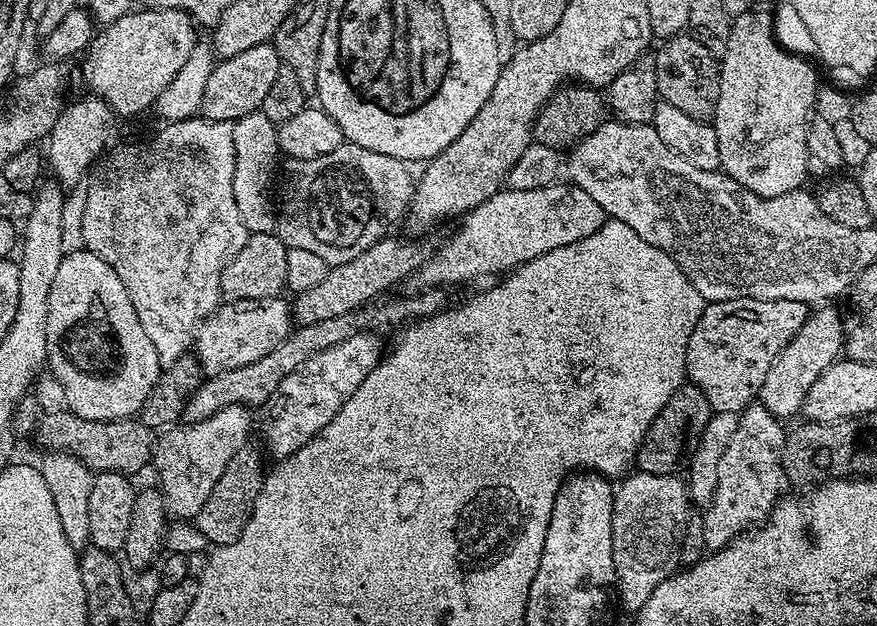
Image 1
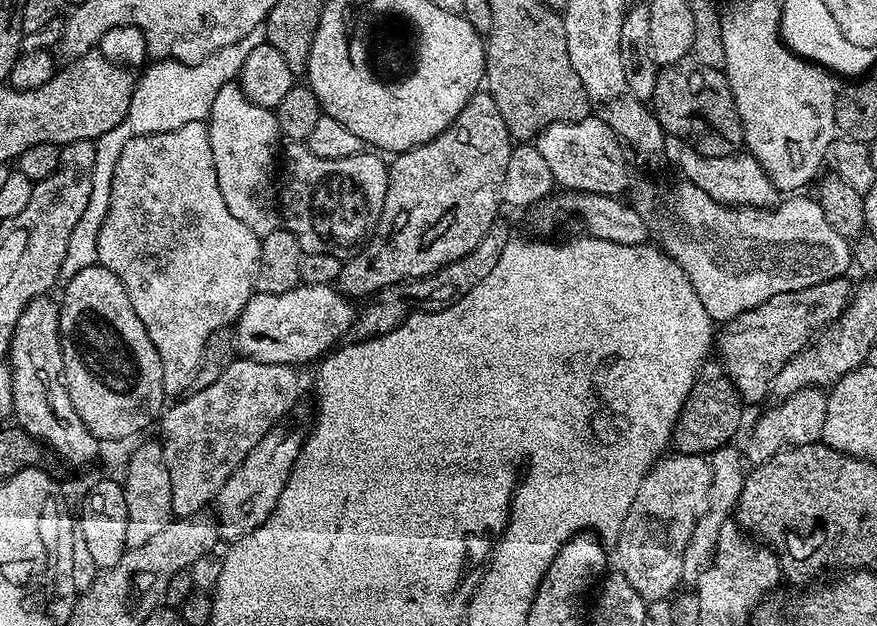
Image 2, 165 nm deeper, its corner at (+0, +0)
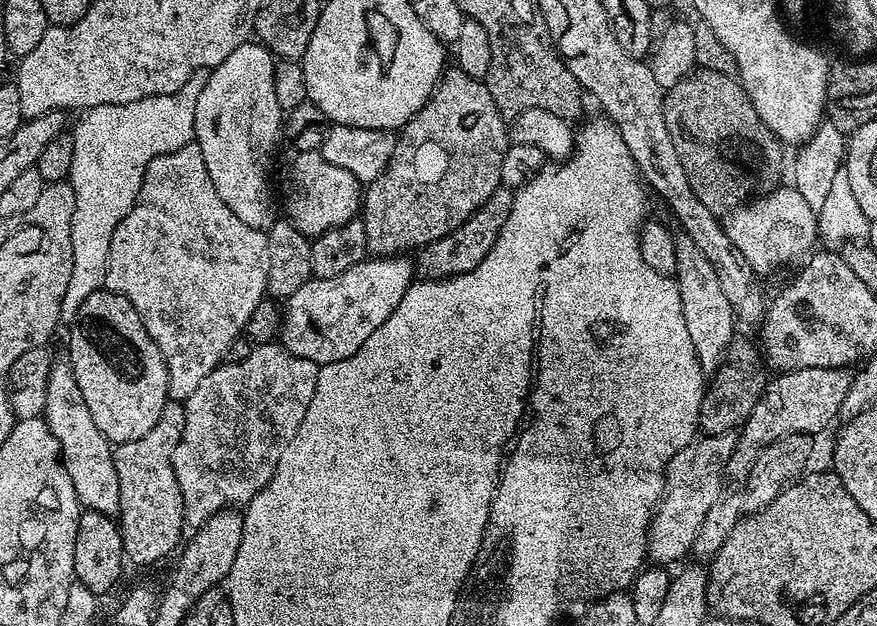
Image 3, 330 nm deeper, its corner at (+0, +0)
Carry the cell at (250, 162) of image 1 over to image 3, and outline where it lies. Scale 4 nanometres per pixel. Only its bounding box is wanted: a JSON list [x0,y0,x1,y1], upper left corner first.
[194,42,286,230]

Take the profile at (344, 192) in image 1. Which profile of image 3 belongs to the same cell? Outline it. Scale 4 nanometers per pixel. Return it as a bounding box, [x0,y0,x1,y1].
[282,151,362,238]

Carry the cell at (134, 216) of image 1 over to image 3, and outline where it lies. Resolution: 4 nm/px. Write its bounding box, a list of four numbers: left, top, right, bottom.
[103,142,268,402]

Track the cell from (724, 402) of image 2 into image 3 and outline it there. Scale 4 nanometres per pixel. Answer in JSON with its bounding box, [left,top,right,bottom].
[698,334,768,436]

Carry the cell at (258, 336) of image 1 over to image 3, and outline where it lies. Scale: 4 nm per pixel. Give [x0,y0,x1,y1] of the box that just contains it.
[279,254,414,365]

